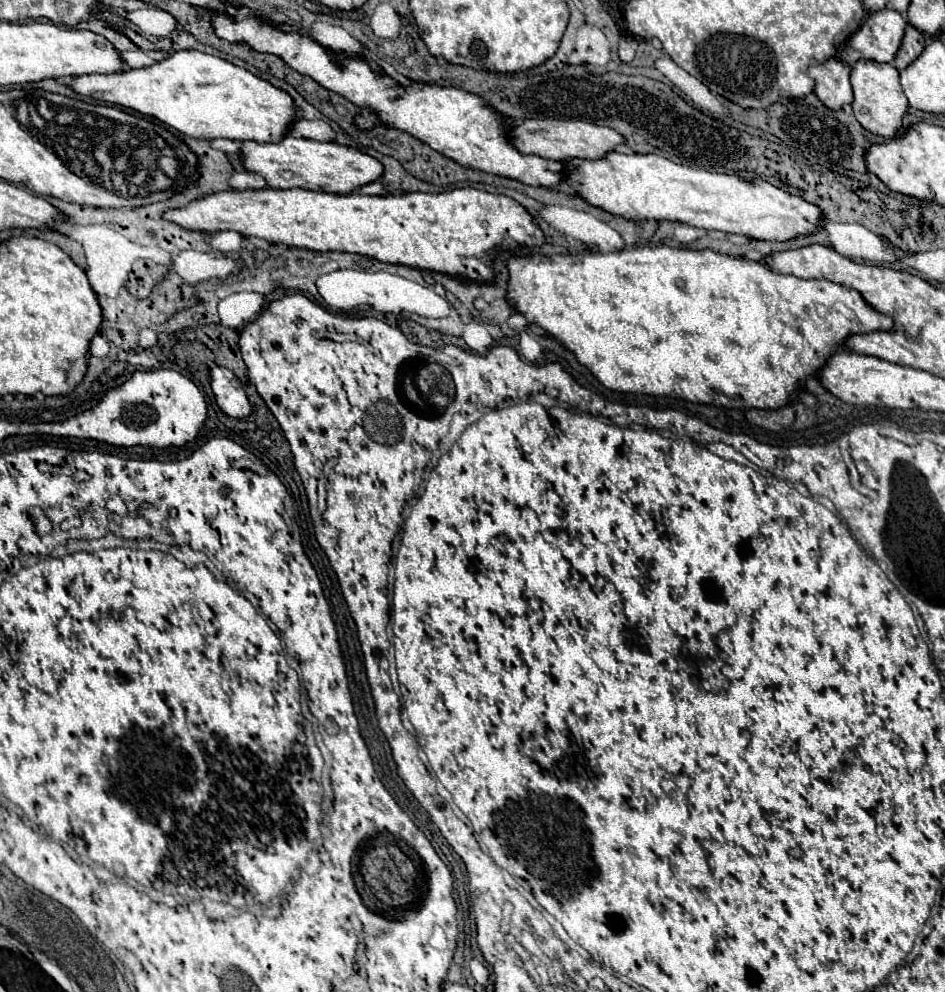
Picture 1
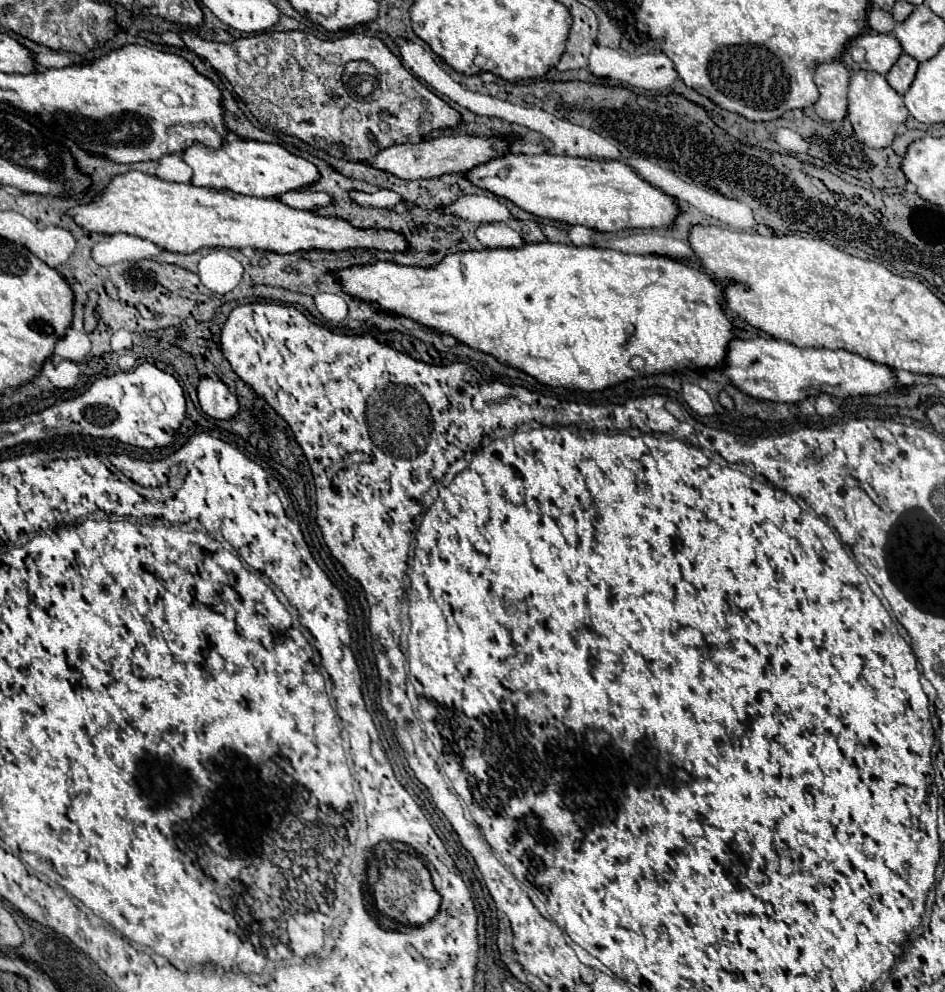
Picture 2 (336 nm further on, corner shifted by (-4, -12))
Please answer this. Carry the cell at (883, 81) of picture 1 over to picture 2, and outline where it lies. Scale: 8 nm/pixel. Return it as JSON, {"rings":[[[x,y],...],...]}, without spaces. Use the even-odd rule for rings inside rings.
{"rings":[[[858,70],[852,72],[850,78],[850,92],[848,92],[848,118],[858,140],[870,148],[888,148],[896,136],[900,124],[904,124],[908,116],[908,108],[898,92],[890,88],[886,78],[876,72]]]}

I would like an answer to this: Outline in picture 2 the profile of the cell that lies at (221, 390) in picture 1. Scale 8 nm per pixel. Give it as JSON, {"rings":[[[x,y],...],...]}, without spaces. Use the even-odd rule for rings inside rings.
{"rings":[[[204,376],[198,384],[198,402],[200,408],[218,420],[228,420],[238,412],[238,400],[232,396],[220,380]]]}

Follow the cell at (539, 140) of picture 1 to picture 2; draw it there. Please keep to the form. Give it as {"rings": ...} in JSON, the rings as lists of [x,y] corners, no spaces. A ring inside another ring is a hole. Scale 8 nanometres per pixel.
{"rings":[[[440,136],[434,140],[422,140],[418,144],[394,144],[380,150],[368,166],[390,172],[402,180],[420,180],[420,178],[438,178],[444,174],[464,174],[470,168],[484,164],[492,158],[504,156],[512,138],[498,140],[498,138],[480,138],[480,136]]]}

